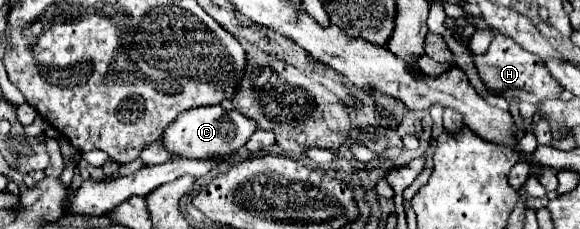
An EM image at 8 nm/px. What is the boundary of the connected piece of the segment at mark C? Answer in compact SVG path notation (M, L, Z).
M201 106L201 108L191 108L185 110L165 132L161 134L161 146L171 154L171 156L189 156L203 160L205 156L233 156L249 136L257 130L257 124L237 110L223 110L221 106Z

